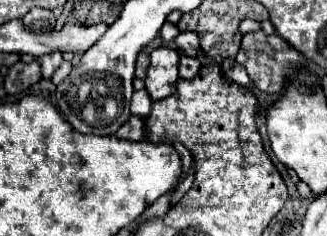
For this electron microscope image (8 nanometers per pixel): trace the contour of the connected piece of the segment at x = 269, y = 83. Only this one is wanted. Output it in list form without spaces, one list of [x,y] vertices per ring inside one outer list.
[[[257,31],[257,33],[247,33],[243,35],[243,41],[241,41],[241,47],[239,47],[239,53],[237,53],[237,63],[243,65],[253,81],[253,85],[265,93],[281,93],[283,91],[283,83],[287,79],[287,75],[305,63],[303,55],[299,51],[293,51],[293,47],[283,41],[279,35],[265,35],[263,31]]]

